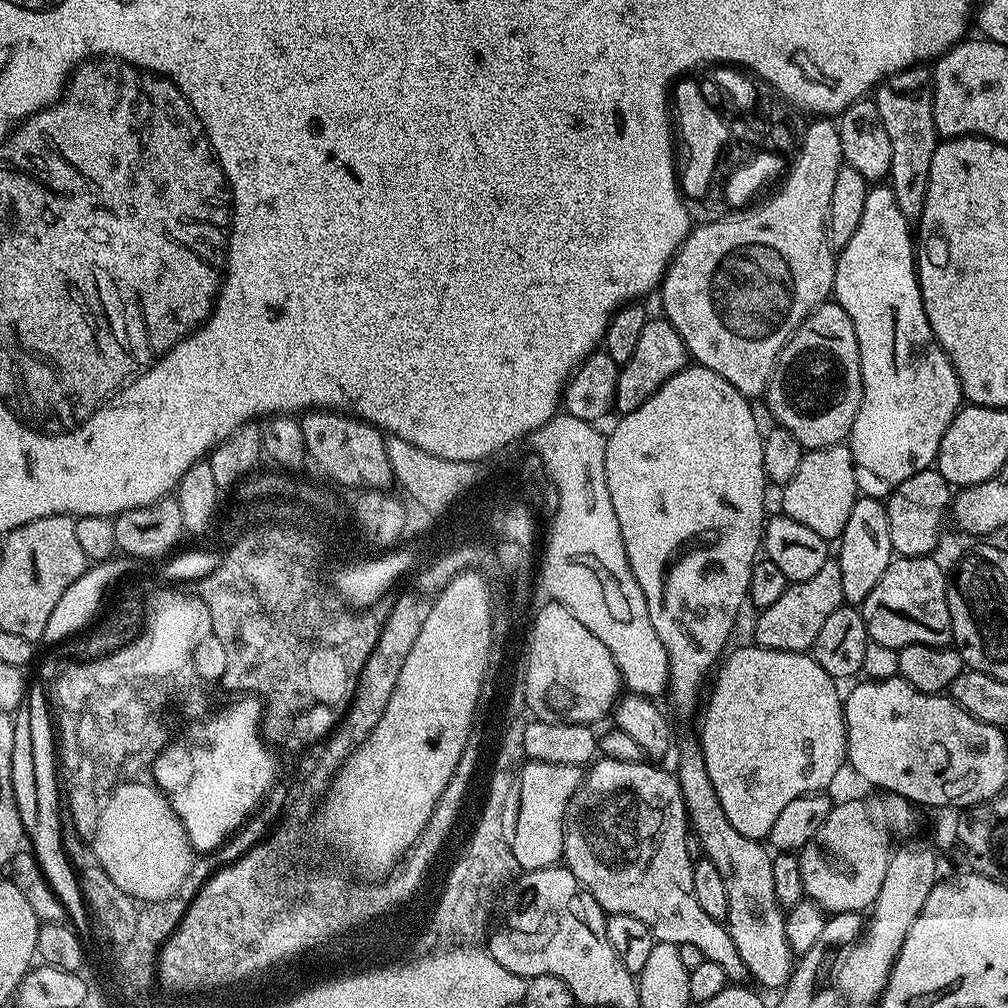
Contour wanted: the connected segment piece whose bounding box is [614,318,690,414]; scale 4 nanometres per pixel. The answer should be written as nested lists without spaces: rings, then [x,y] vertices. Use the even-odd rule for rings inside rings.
[[[649,319],[648,324],[642,326],[638,347],[634,349],[632,357],[621,367],[614,405],[617,413],[638,410],[638,406],[642,406],[642,402],[646,402],[646,398],[653,396],[669,378],[689,367],[690,357],[683,338],[678,334],[678,330],[674,330],[674,326],[668,319],[659,319]]]

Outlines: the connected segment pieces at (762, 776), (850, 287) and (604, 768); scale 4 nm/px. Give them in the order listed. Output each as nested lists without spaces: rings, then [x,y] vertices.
[[[736,646],[723,657],[716,674],[698,743],[710,782],[714,782],[714,794],[718,794],[722,810],[726,810],[726,818],[730,818],[730,826],[738,834],[746,834],[746,838],[763,841],[784,807],[799,796],[828,790],[840,767],[845,767],[848,739],[842,692],[836,689],[837,681],[803,651]]]
[[[869,187],[866,194],[866,206],[863,208],[862,218],[858,222],[858,230],[854,230],[854,234],[850,234],[850,242],[846,242],[839,249],[836,256],[836,273],[834,274],[834,282],[832,283],[835,303],[840,304],[842,310],[846,310],[850,322],[854,322],[854,334],[858,338],[858,350],[860,351],[860,377],[862,378],[862,386],[864,387],[864,399],[860,402],[860,409],[854,418],[852,435],[848,437],[846,443],[852,449],[854,478],[856,479],[857,489],[863,495],[877,498],[887,498],[894,489],[902,486],[902,482],[906,482],[906,478],[914,478],[914,474],[918,474],[922,470],[935,465],[938,446],[942,446],[942,434],[946,434],[950,422],[956,417],[956,413],[962,407],[960,379],[956,377],[956,371],[950,362],[950,358],[942,350],[940,343],[934,338],[934,330],[930,330],[930,322],[926,318],[926,310],[924,309],[922,294],[920,293],[920,277],[916,271],[914,232],[913,229],[911,232],[908,227],[910,227],[910,221],[907,216],[902,214],[902,210],[898,210],[898,202],[894,200],[891,187]]]
[[[600,758],[595,761],[585,771],[584,780],[580,784],[580,788],[572,796],[572,800],[568,803],[568,809],[564,815],[564,854],[563,863],[569,872],[574,874],[574,878],[578,878],[578,882],[588,893],[598,902],[598,906],[604,909],[608,914],[630,914],[634,918],[638,918],[638,922],[646,922],[646,926],[650,926],[652,935],[657,941],[662,943],[693,944],[698,946],[698,950],[702,950],[702,954],[706,960],[710,962],[718,962],[718,966],[722,966],[722,970],[726,970],[729,981],[740,982],[745,979],[746,969],[742,958],[738,954],[738,946],[734,946],[734,938],[730,938],[727,927],[721,921],[710,918],[710,914],[706,914],[706,910],[702,910],[702,906],[698,906],[698,898],[694,898],[694,878],[692,877],[692,865],[694,856],[688,853],[688,840],[690,844],[690,825],[688,823],[688,811],[684,805],[684,799],[680,797],[680,783],[677,782],[675,775],[671,771],[668,772],[664,766],[657,766],[652,762],[618,762],[617,760],[609,760]]]

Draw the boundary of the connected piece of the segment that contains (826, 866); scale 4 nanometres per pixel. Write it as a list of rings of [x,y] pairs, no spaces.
[[[844,800],[841,804],[840,801],[833,803],[830,818],[822,822],[822,830],[818,830],[818,834],[814,834],[814,838],[806,842],[806,846],[798,853],[805,897],[814,901],[828,914],[867,913],[878,898],[878,890],[882,890],[882,882],[886,879],[886,866],[890,866],[894,844],[888,841],[888,835],[890,829],[877,805],[875,808],[868,800]]]

